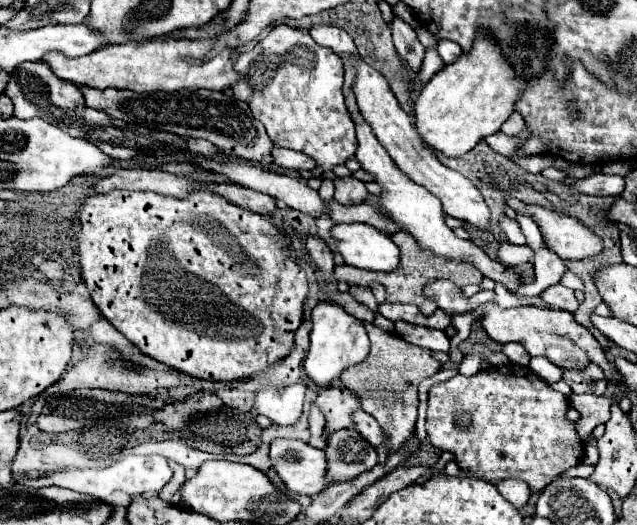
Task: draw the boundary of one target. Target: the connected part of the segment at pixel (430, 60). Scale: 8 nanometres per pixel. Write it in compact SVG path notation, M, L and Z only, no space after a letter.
M433 48L426 50L423 64L417 73L419 77L409 85L409 90L416 91L420 85L425 84L443 67L444 63L438 53Z

